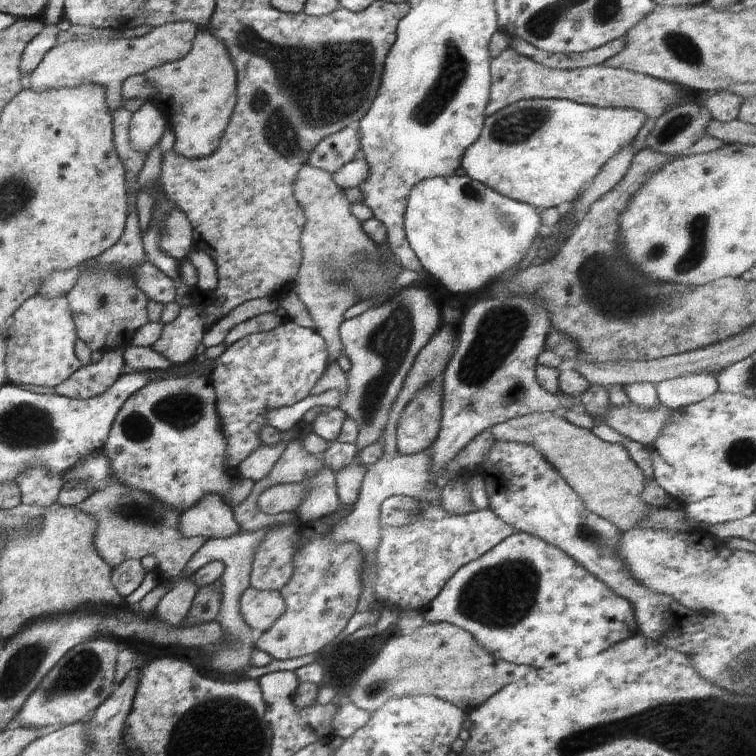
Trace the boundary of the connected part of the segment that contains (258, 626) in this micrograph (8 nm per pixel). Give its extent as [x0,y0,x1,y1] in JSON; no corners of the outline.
[239,587,285,632]

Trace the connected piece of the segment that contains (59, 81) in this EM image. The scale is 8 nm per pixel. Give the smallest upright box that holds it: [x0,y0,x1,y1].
[25,23,200,112]

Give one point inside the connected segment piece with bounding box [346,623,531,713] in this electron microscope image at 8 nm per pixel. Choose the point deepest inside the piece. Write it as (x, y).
(439, 659)

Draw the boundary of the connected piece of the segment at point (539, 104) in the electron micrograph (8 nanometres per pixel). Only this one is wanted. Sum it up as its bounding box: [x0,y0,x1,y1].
[461,99,647,210]

